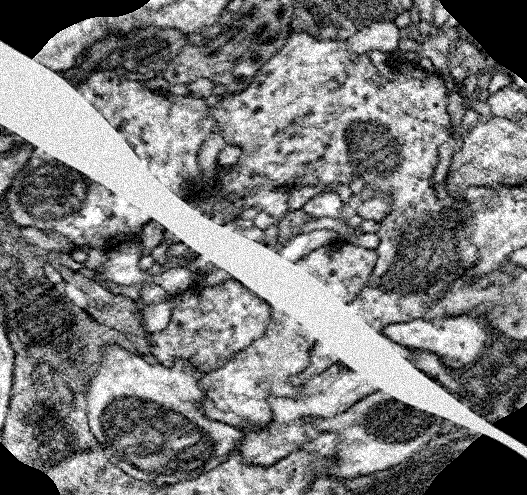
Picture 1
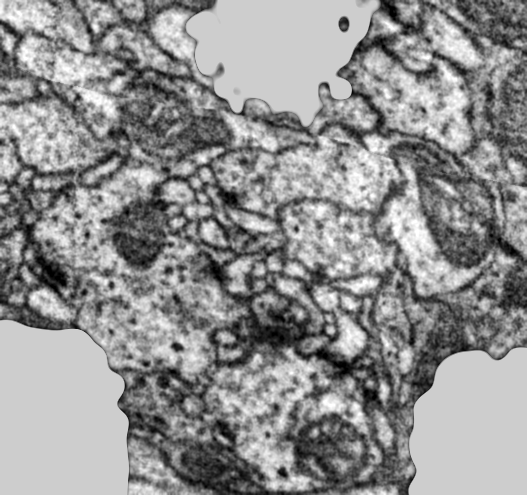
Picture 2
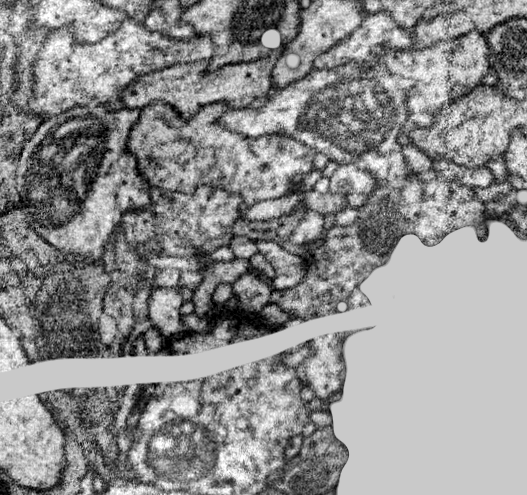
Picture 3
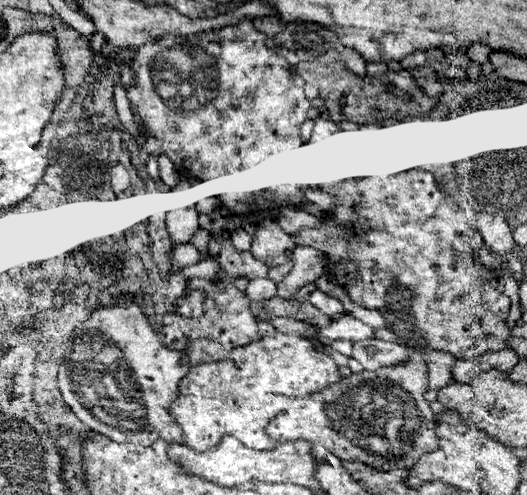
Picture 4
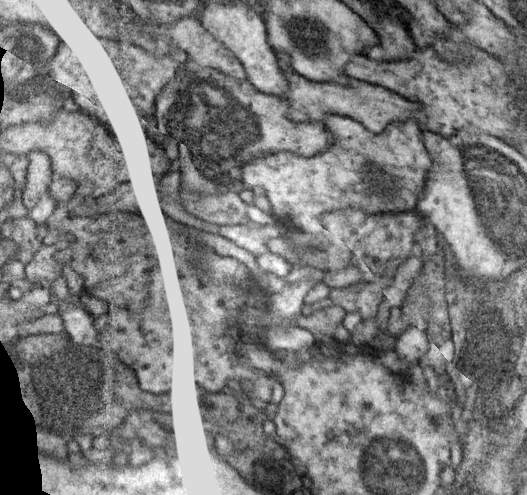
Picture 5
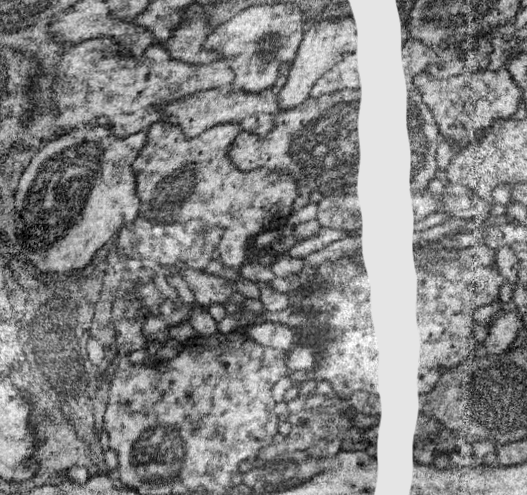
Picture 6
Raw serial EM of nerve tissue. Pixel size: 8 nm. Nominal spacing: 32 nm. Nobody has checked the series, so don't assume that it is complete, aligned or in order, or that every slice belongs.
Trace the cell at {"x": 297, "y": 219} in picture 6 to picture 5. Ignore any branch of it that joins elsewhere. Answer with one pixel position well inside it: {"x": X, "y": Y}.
{"x": 255, "y": 214}

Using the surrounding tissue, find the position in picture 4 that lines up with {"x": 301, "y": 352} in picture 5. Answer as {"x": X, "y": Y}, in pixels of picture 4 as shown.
{"x": 290, "y": 211}

